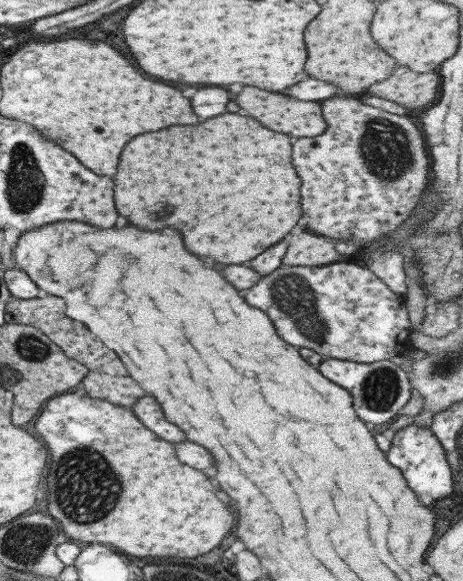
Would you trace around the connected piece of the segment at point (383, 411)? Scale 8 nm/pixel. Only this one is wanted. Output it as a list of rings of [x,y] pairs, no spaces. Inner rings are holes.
[[[323,358],[316,369],[319,374],[323,374],[327,380],[344,388],[352,396],[355,414],[364,423],[375,425],[391,420],[409,400],[408,375],[395,359],[359,364],[347,360]]]

